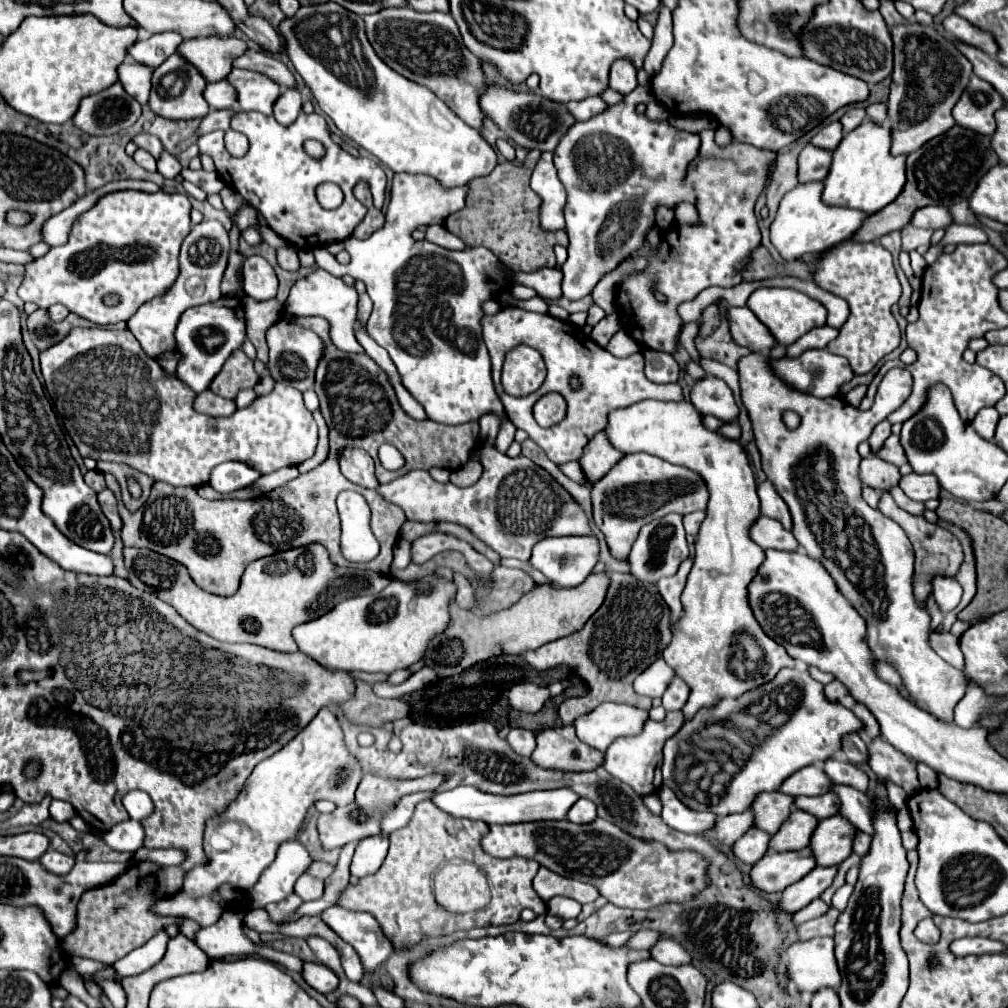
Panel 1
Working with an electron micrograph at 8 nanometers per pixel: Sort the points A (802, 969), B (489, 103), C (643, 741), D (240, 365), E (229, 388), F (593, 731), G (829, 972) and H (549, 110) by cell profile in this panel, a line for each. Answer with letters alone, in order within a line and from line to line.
A G
B H
C
D E
F

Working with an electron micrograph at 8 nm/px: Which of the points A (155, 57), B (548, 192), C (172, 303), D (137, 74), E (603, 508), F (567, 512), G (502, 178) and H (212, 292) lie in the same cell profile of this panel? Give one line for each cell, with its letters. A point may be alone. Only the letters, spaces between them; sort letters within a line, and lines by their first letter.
A
B
C H
D
E
F
G

